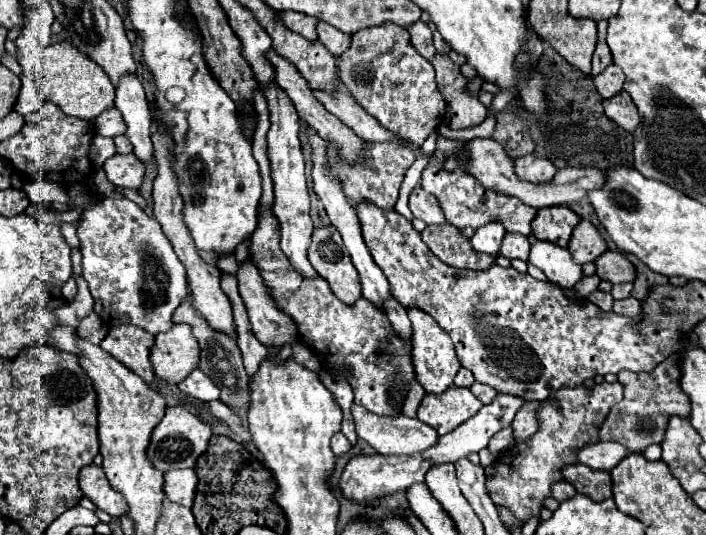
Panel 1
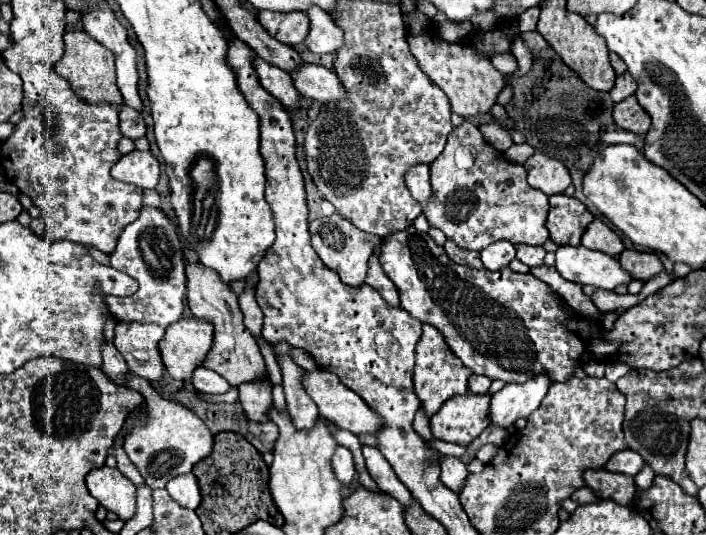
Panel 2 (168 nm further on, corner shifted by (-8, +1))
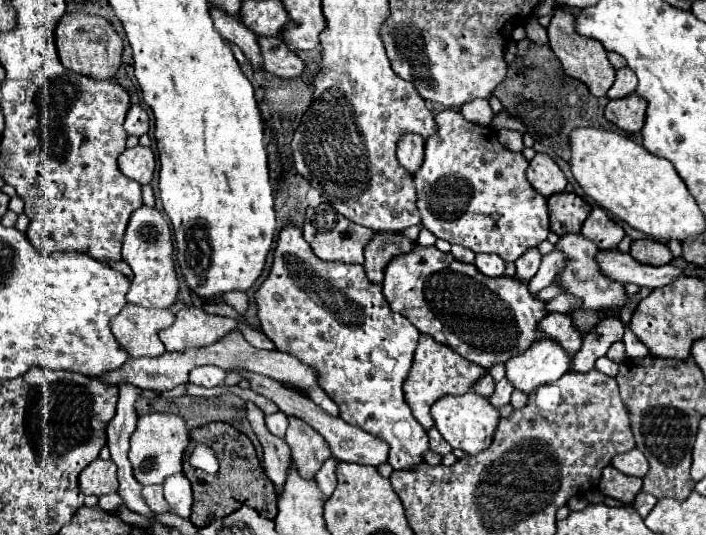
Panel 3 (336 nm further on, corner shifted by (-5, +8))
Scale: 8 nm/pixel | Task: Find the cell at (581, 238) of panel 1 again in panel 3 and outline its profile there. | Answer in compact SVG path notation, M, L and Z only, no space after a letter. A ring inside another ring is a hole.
M595 207L589 217L583 223L581 233L591 239L599 249L615 249L619 241L625 237L625 231L621 225L617 225L605 209Z

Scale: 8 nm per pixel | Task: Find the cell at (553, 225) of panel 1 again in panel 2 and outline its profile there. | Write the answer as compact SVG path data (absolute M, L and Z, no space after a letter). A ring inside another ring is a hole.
M564 194L550 196L550 214L546 220L546 228L554 244L578 246L592 218L594 216L588 212L588 208L580 200Z

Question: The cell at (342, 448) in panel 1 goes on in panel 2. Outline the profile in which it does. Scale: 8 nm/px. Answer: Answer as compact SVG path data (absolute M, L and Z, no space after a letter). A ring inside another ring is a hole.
M338 446L334 456L332 456L332 468L338 476L338 480L344 484L344 488L348 488L356 468L354 468L354 456L346 446Z

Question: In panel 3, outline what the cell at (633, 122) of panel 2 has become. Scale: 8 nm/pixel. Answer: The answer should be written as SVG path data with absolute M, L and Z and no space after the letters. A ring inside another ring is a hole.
M633 93L625 99L609 101L605 107L605 119L627 133L639 133L645 123L645 109L647 101Z

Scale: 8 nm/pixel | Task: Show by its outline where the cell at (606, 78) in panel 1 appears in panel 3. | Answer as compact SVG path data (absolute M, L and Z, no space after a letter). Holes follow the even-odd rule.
M623 67L623 69L617 71L617 79L615 79L615 83L611 85L607 97L609 97L609 99L627 97L627 95L635 93L635 87L637 87L637 75L635 75L629 67Z

